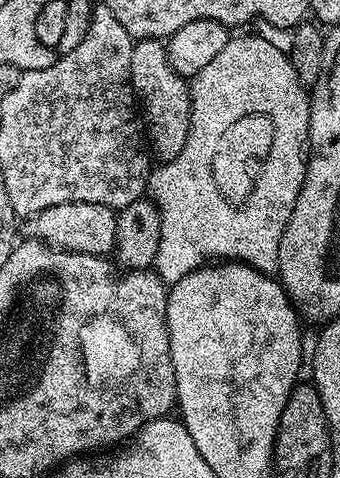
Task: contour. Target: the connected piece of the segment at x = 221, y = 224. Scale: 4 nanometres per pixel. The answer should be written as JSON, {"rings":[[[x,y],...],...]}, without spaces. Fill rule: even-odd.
{"rings":[[[232,36],[225,48],[201,71],[190,78],[191,91],[191,126],[189,135],[183,150],[172,161],[164,161],[152,168],[147,178],[146,192],[150,200],[159,208],[161,219],[161,239],[155,255],[154,272],[165,283],[180,281],[189,271],[200,269],[202,265],[214,262],[216,259],[224,261],[240,261],[249,267],[253,267],[262,273],[274,274],[279,268],[279,248],[281,247],[281,235],[289,223],[289,215],[293,215],[293,207],[289,203],[297,203],[297,195],[303,186],[303,180],[307,174],[307,157],[305,146],[308,144],[307,132],[309,131],[309,111],[311,110],[311,98],[308,90],[298,81],[297,71],[294,70],[290,56],[283,53],[271,41],[263,37],[238,37]],[[253,113],[271,113],[275,115],[281,131],[281,141],[287,141],[289,135],[289,165],[285,165],[281,171],[281,197],[271,197],[271,203],[257,203],[251,211],[251,215],[243,217],[233,213],[223,201],[217,201],[218,185],[212,184],[212,180],[206,175],[208,170],[209,155],[213,153],[213,145],[219,145],[219,137],[227,126],[237,121],[237,117],[249,117]]]}

